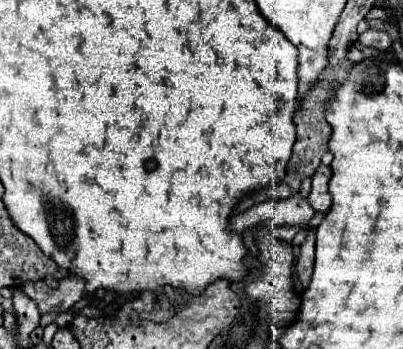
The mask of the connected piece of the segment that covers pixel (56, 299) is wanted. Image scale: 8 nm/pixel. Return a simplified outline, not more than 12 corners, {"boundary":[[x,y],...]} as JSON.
{"boundary":[[70,275],[56,289],[44,281],[20,289],[40,313],[68,311],[86,293],[86,281]]}

